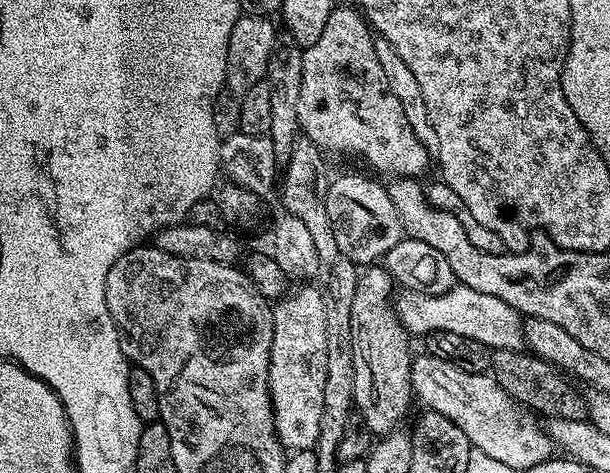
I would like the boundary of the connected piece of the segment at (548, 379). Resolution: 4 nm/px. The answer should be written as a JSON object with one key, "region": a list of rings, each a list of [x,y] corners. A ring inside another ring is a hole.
{"region":[[[496,350],[491,356],[489,373],[510,398],[522,403],[528,410],[544,419],[560,418],[561,420],[577,420],[578,422],[588,421],[586,397],[582,393],[579,395],[563,379],[566,377],[544,358],[532,356],[523,350]]]}

